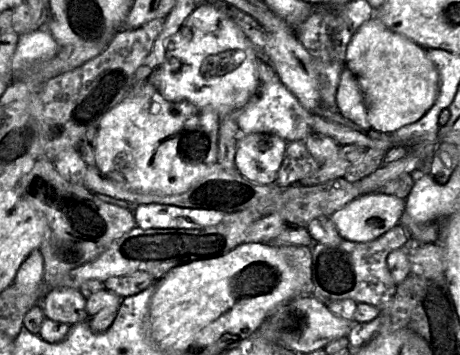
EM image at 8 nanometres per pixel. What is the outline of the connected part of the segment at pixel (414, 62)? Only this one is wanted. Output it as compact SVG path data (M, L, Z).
M375 16L353 35L346 51L345 68L357 78L371 129L384 134L418 121L439 94L439 74L426 48L391 31Z

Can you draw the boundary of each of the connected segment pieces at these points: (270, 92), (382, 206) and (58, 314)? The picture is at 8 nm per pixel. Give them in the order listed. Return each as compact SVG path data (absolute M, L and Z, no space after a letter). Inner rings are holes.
M281 81L261 84L257 94L237 111L240 137L251 133L269 132L287 142L305 141L312 132L312 117L316 116L308 112Z
M376 191L354 198L341 209L335 211L330 219L343 239L368 242L377 239L399 224L404 211L405 199Z
M56 287L39 303L45 318L70 326L90 318L85 310L86 298L75 288Z

